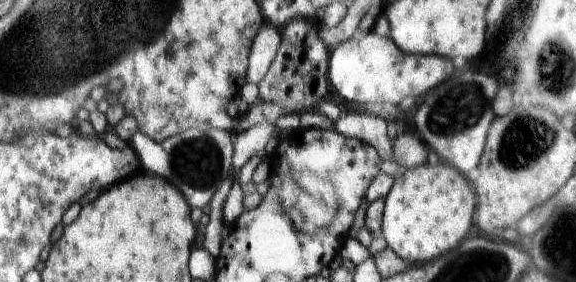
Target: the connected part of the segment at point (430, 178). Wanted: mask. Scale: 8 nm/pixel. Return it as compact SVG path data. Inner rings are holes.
M440 160L436 165L426 163L410 169L403 169L394 178L393 185L385 197L382 216L382 233L387 246L405 260L409 266L424 264L449 252L467 237L472 227L472 215L477 207L477 194L470 181L466 181L454 166Z

